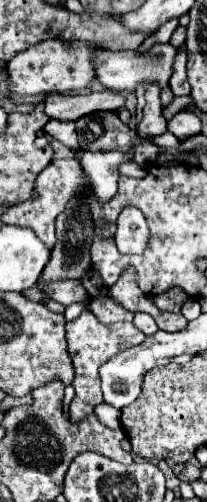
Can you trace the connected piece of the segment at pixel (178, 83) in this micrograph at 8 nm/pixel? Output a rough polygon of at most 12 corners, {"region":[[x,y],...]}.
{"region":[[178,48],[170,78],[174,96],[188,96],[186,50]]}

